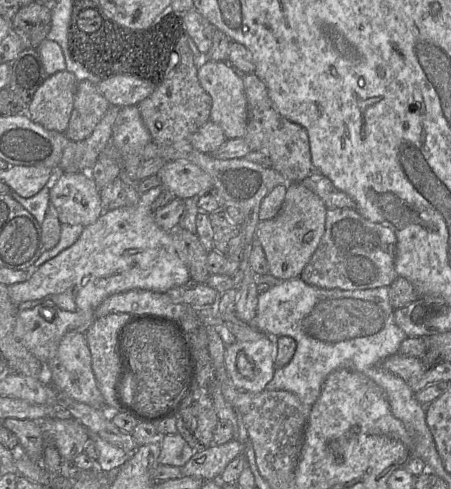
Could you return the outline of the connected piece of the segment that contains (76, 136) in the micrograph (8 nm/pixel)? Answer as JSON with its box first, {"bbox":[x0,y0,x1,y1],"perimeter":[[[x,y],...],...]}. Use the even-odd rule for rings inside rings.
{"bbox":[64,80,109,142],"perimeter":[[[88,80],[78,81],[73,109],[64,132],[67,139],[71,142],[79,142],[90,136],[109,106],[96,84]]]}

